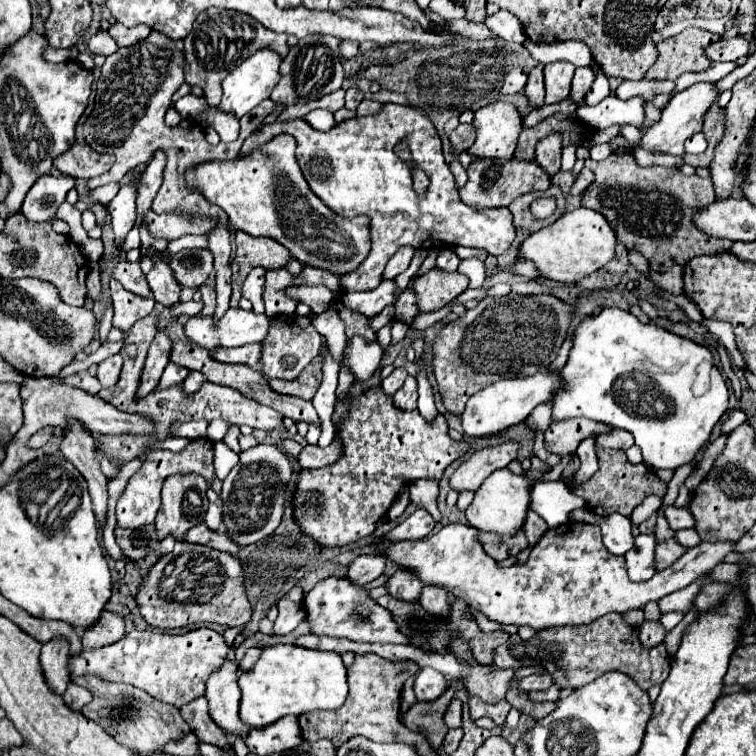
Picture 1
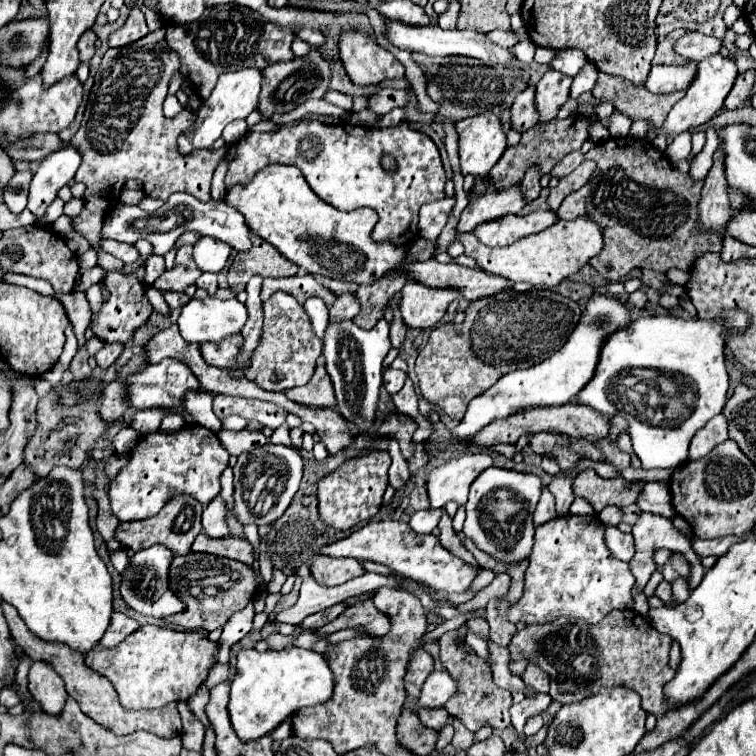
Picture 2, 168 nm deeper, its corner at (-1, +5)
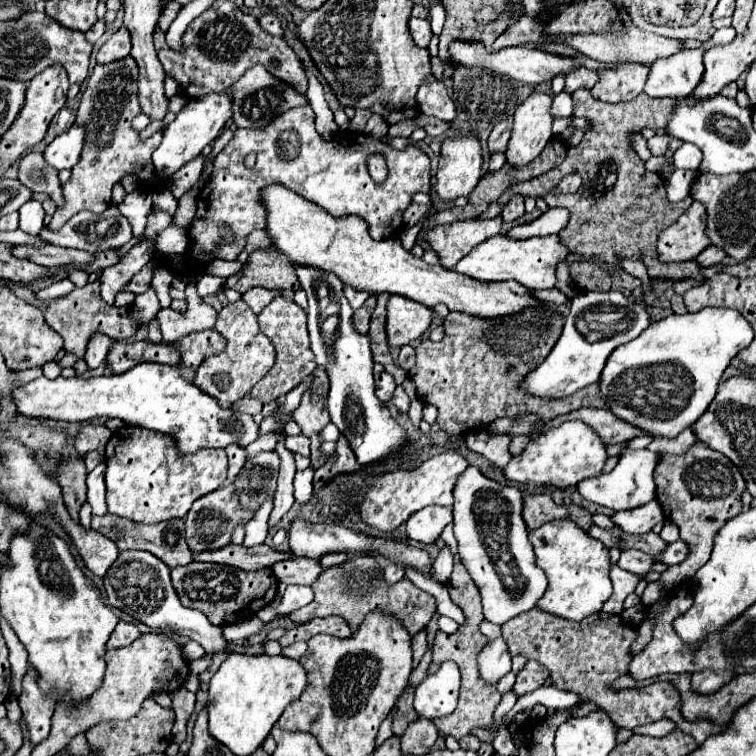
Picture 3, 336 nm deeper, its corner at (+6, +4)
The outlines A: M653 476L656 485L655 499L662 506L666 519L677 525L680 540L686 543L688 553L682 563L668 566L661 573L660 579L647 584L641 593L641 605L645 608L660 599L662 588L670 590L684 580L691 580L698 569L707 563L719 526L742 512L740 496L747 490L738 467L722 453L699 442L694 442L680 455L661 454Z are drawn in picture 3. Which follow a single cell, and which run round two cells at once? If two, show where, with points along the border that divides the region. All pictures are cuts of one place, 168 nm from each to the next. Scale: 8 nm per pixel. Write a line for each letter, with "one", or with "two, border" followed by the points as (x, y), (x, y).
A: one

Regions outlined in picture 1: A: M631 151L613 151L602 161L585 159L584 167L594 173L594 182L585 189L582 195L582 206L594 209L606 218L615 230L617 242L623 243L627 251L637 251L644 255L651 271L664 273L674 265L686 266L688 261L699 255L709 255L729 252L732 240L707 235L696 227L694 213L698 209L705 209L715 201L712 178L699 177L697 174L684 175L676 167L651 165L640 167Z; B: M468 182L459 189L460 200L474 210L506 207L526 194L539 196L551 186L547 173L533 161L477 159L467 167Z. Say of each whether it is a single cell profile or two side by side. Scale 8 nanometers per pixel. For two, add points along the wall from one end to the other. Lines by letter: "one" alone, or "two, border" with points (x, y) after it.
A: one
B: one

